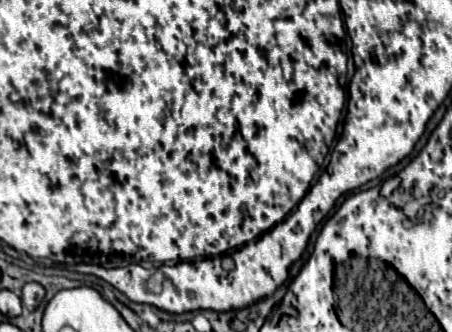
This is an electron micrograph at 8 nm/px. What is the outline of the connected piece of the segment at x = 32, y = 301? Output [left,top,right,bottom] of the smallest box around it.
[22,282,44,312]

